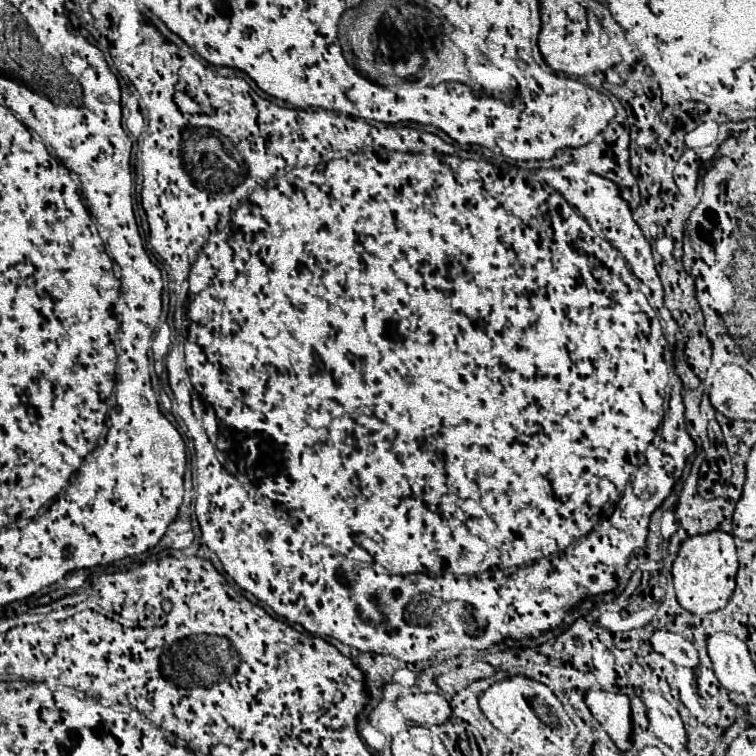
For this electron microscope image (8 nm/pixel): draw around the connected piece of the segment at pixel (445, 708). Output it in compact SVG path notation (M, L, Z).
M410 692L396 700L396 710L402 718L414 724L442 724L448 714L450 706L442 694L434 692Z

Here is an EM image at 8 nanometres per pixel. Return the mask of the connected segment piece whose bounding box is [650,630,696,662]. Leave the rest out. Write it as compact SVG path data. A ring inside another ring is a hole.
M656 630L650 638L650 644L652 644L654 652L668 656L672 662L676 662L676 658L672 658L674 652L686 652L686 656L688 656L688 652L696 652L696 650L692 650L694 646L688 640L684 640L682 636L674 634L674 632Z

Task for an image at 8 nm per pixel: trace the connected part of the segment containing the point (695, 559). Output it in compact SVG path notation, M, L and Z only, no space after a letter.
M712 530L686 538L672 562L672 578L676 588L676 600L692 614L708 614L726 606L734 590L734 574L738 570L738 556L734 538L728 532Z

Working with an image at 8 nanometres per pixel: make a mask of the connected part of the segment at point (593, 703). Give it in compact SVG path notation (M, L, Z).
M592 690L586 692L584 700L600 728L610 736L614 750L628 750L628 696L620 692Z

